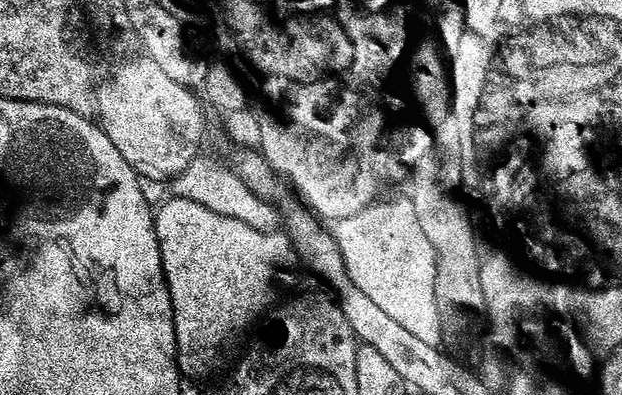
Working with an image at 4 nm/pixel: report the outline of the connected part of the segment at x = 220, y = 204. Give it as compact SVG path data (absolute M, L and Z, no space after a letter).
M205 156L193 157L184 171L172 178L172 196L203 203L211 211L219 215L231 215L231 219L240 219L247 223L247 227L255 227L259 231L276 230L279 225L278 206L261 194L251 191L251 187L247 187L247 183L243 183L243 179L239 179L239 175L228 164L220 165L215 158Z

